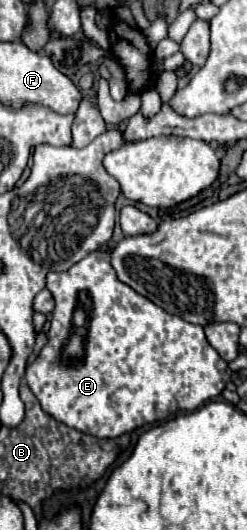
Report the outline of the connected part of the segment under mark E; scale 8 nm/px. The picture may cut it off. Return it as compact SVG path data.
M107 250L87 254L65 272L47 274L47 290L55 300L51 328L47 332L47 344L35 362L27 366L25 380L47 414L79 432L97 438L117 438L141 426L161 422L171 414L193 412L217 398L231 378L227 362L207 342L203 326L167 314L123 284L111 266L111 254Z

